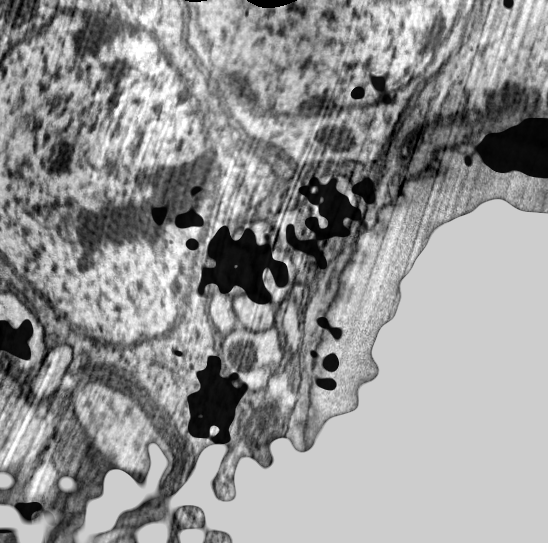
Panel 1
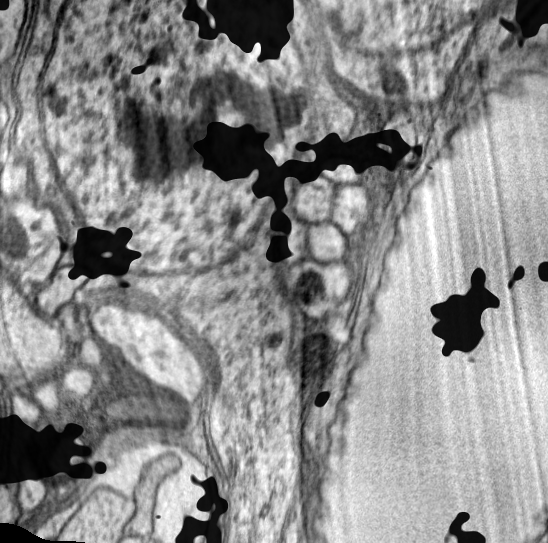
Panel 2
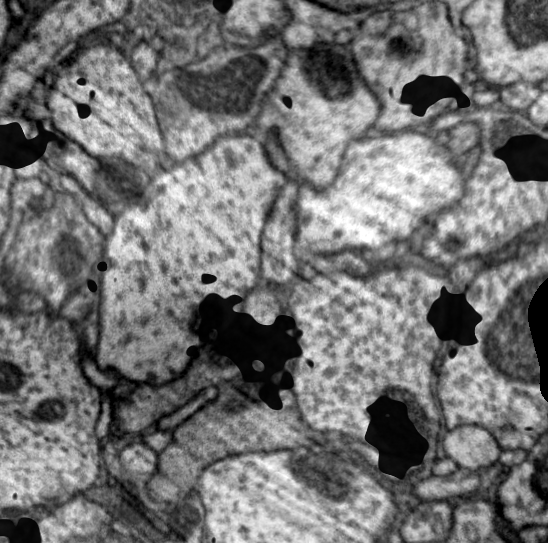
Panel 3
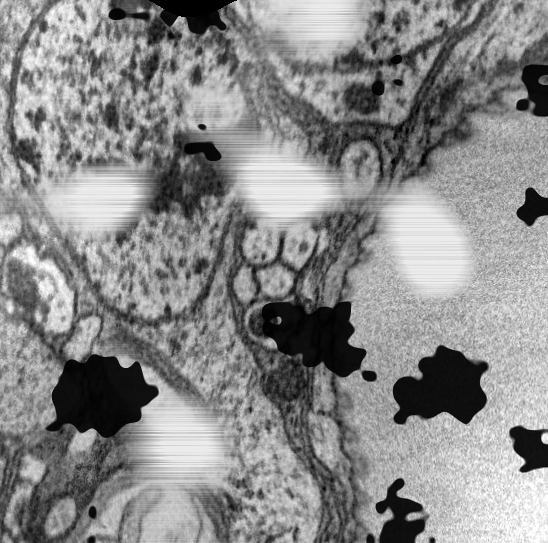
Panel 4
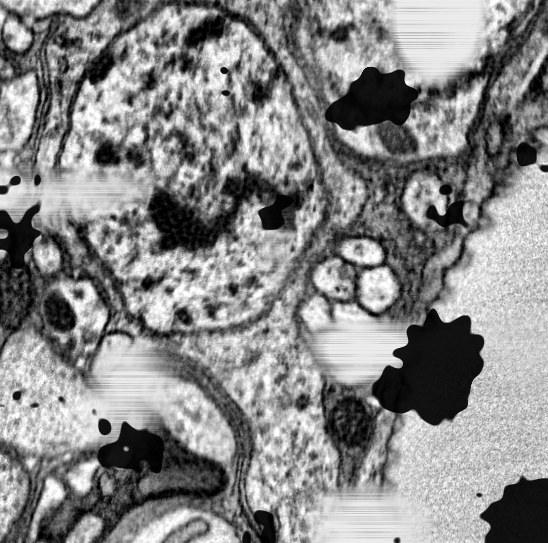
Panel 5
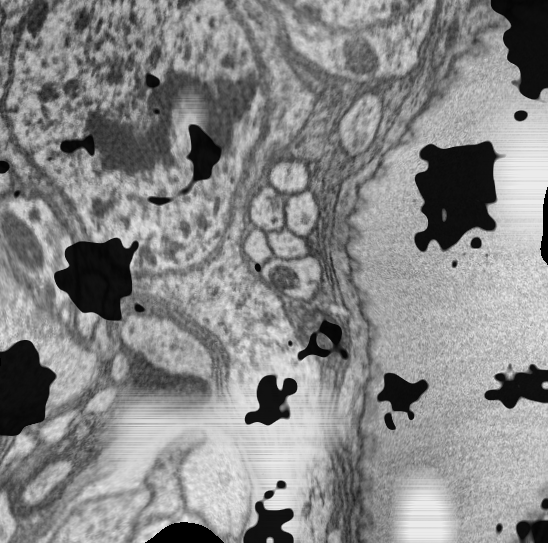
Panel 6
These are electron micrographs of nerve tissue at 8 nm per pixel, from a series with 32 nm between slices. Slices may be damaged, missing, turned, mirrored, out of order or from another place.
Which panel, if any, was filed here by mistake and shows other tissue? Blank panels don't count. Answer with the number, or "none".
3

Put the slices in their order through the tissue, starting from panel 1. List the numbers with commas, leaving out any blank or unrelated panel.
1, 4, 2, 6, 5

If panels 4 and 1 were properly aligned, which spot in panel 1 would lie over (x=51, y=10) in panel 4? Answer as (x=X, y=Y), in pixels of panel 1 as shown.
(x=12, y=53)

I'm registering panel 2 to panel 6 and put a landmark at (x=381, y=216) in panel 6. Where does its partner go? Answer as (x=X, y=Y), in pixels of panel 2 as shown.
(x=425, y=226)

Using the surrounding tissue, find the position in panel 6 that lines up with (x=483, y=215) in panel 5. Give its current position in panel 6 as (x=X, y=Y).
(x=407, y=132)

